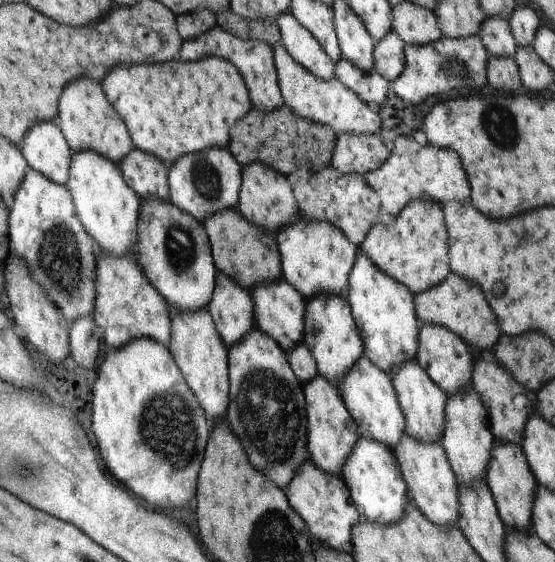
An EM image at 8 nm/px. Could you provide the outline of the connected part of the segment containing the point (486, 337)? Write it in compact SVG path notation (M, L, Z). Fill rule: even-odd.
M451 272L448 275L448 282L442 282L440 286L434 286L432 290L416 294L415 301L417 314L425 324L448 327L479 353L493 350L498 344L499 337L502 336L496 316L492 308L488 306L482 290L474 282L464 280L458 274Z

